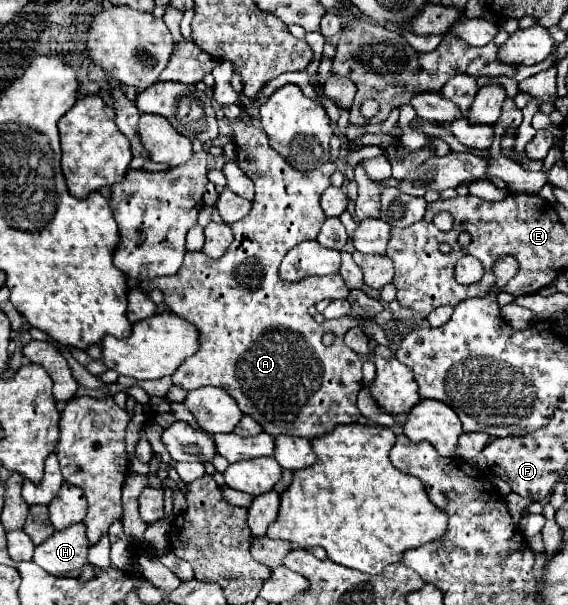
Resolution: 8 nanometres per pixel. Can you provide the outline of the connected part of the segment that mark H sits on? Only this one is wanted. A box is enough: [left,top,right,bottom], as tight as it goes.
[33,523,87,577]

